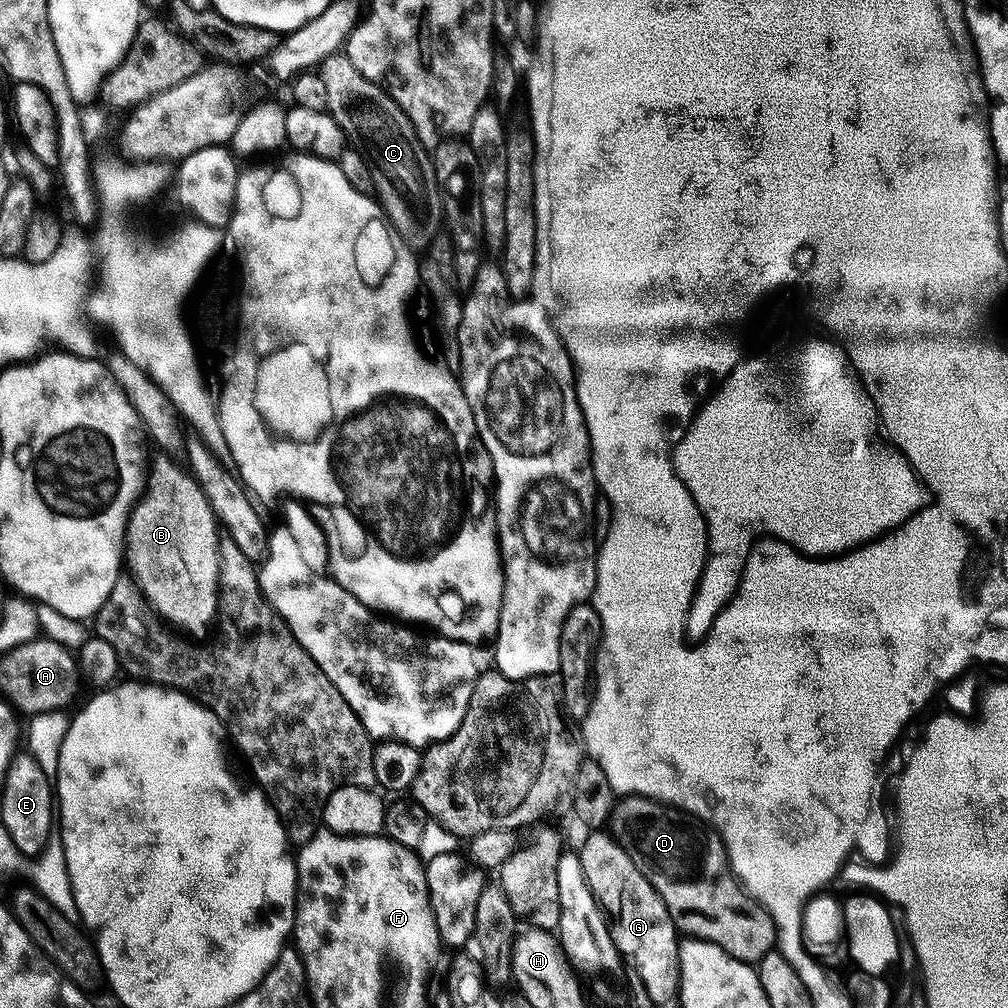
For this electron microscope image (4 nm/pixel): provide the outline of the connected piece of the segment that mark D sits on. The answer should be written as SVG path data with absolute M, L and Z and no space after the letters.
M625 795L615 801L610 817L610 832L624 847L626 854L630 854L638 870L646 874L672 913L677 933L688 938L709 940L712 944L722 946L726 954L745 962L759 962L766 953L773 951L777 943L775 923L766 909L757 900L753 900L737 880L732 865L728 863L726 841L711 823L701 822L671 804L651 800L649 796Z

